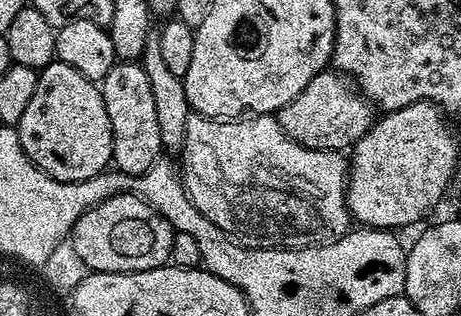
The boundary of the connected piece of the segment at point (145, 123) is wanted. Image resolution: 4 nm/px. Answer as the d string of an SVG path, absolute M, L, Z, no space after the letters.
M119 60L113 68L109 68L109 76L105 76L101 83L103 99L105 100L105 112L109 112L109 124L113 132L113 159L114 169L120 174L134 174L136 176L147 174L149 168L160 161L164 153L161 144L161 131L157 125L157 107L153 102L153 84L149 82L149 76L142 64L135 60Z

